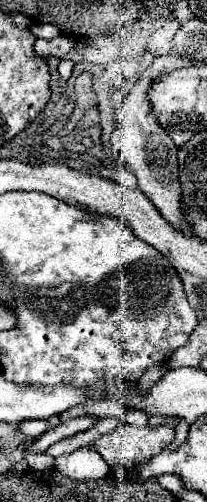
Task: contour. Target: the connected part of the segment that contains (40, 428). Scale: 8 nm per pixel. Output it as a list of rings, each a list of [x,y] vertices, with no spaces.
[[[26,420],[20,423],[20,430],[32,438],[36,438],[43,434],[47,429],[53,428],[54,425],[45,420]]]

